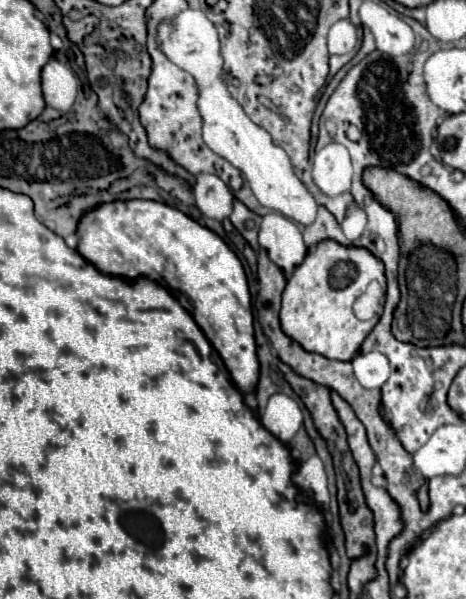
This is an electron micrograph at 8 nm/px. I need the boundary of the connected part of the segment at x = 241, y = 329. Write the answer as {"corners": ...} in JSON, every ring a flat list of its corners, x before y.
{"corners":[[134,200,134,202,110,202,106,206,98,206,94,214,86,214,82,218,82,226,78,226,78,252,102,274,120,276,124,280,136,278,150,278,160,286,168,288,184,308,190,310,192,318,216,348,220,358,224,360,234,384,242,394,256,392,258,376,260,376,260,362,256,354,256,340,254,340,254,318,252,318,252,304,250,304,250,290,246,282,246,274,238,256,230,250,230,246,214,234,210,228,198,224,184,212,166,206,162,202,150,200]]}

